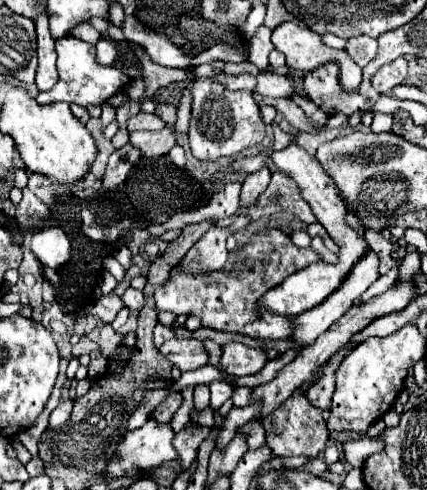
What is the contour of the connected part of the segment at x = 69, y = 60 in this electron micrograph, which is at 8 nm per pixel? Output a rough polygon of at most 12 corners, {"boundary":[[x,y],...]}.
{"boundary":[[58,39],[58,75],[40,105],[102,105],[132,77],[120,61],[100,65],[96,47]]}

